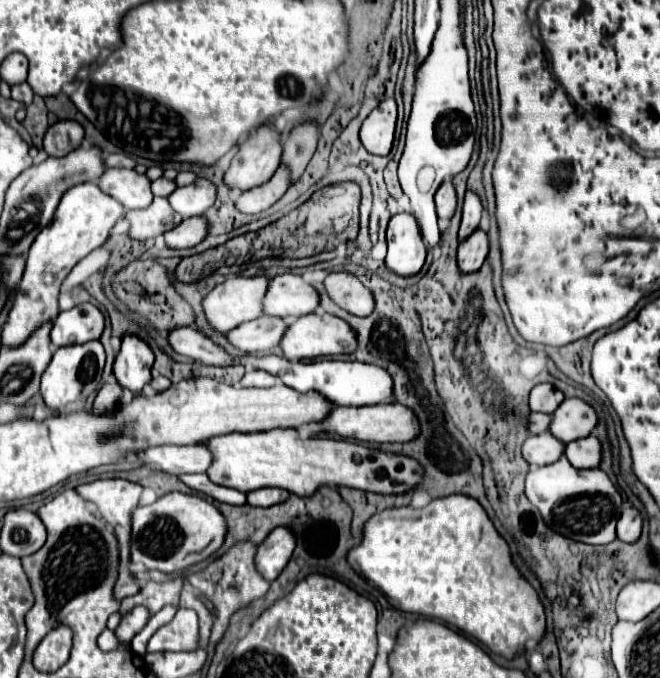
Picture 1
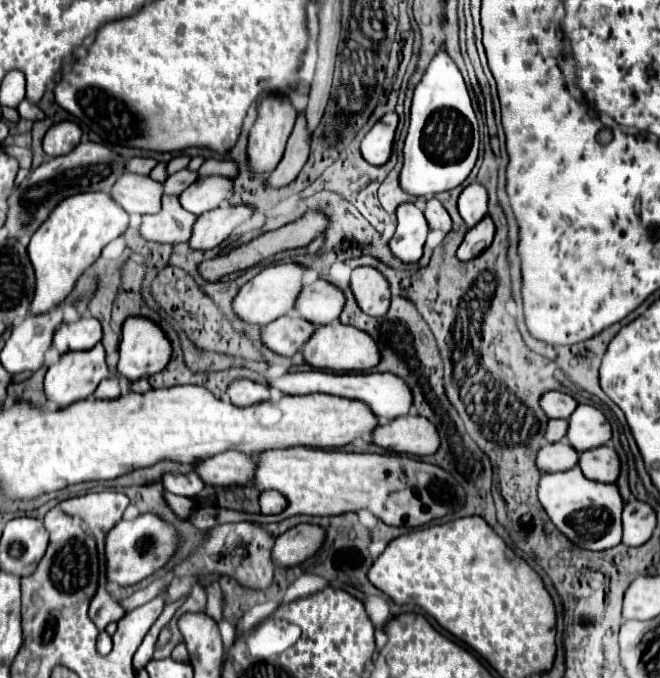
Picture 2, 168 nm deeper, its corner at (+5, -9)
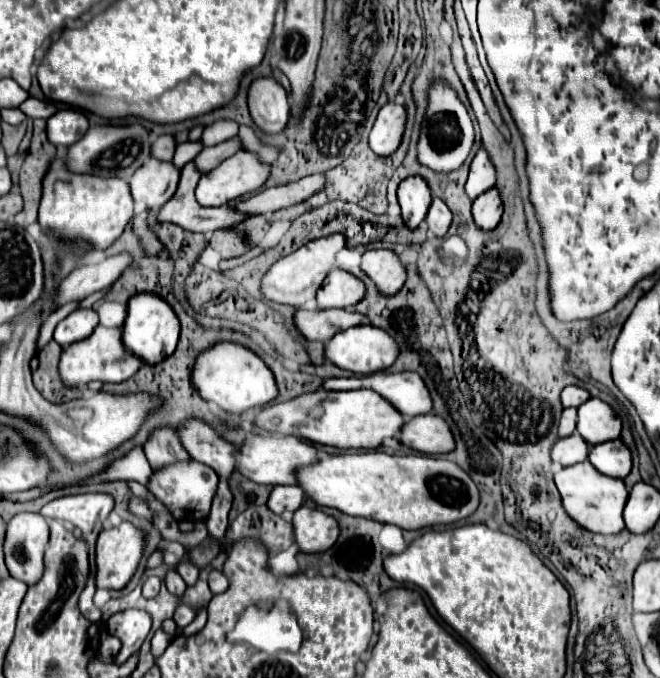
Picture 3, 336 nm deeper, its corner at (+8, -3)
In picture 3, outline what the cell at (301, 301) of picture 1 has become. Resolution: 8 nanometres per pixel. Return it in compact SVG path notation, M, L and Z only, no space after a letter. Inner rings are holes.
M333 269L321 283L317 291L319 309L347 309L359 303L363 297L365 285L347 271Z

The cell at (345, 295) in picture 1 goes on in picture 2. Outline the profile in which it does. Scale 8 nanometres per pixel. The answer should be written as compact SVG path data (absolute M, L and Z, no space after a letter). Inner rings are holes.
M358 267L350 279L352 293L362 311L372 317L380 317L390 307L390 283L374 267Z

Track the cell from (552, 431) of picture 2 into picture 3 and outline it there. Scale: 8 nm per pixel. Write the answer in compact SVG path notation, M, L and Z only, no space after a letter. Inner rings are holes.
M563 409L563 415L561 415L561 421L559 421L559 437L565 437L565 435L571 435L575 431L575 409Z

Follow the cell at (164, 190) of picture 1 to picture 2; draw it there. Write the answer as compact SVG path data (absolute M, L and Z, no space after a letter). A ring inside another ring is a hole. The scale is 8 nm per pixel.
M182 169L182 171L178 171L178 173L174 173L174 175L168 177L168 181L164 183L164 195L180 195L196 179L198 179L198 171Z

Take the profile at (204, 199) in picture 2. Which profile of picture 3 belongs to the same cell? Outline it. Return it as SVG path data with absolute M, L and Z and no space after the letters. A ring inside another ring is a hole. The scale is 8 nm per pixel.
M237 151L235 155L227 157L219 167L215 167L211 173L201 175L201 179L197 183L197 189L195 189L195 199L203 207L221 207L221 205L227 205L227 203L235 201L241 195L257 191L265 183L265 179L269 177L269 173L271 173L271 167L261 165L253 153Z

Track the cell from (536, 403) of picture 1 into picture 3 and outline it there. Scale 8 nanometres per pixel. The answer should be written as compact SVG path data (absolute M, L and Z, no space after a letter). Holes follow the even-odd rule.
M565 387L561 391L561 405L563 407L579 407L583 401L589 399L589 393L581 387Z

